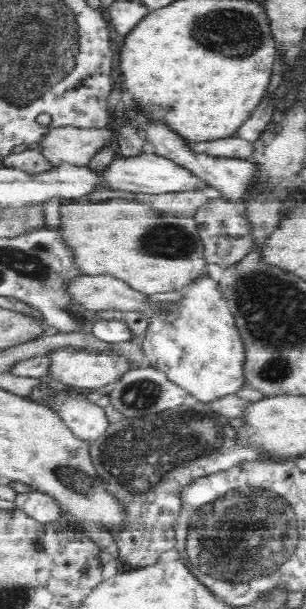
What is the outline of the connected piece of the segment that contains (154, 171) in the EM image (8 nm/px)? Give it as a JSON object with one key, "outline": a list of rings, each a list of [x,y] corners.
{"outline":[[[144,153],[140,155],[140,157],[118,157],[112,161],[112,165],[106,169],[106,175],[102,175],[102,178],[104,178],[113,189],[124,189],[130,193],[202,192],[211,197],[219,195],[215,187],[207,183],[204,178],[200,178],[198,174],[192,172],[190,168],[186,168],[185,165],[178,164],[178,162],[170,158],[152,153]]]}

